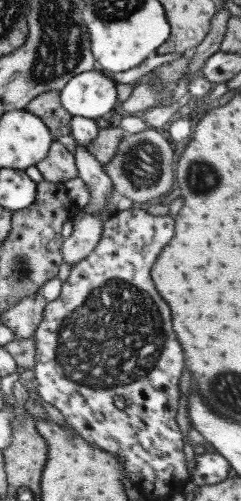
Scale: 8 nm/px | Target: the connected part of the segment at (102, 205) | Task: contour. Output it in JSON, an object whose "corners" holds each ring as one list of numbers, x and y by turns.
{"corners":[[77,144,74,156,79,177,90,191,90,200,86,206,87,212,101,218,103,222,108,221,112,215,108,213,108,204,117,197,112,179,104,172,103,164,98,162,83,144]]}

